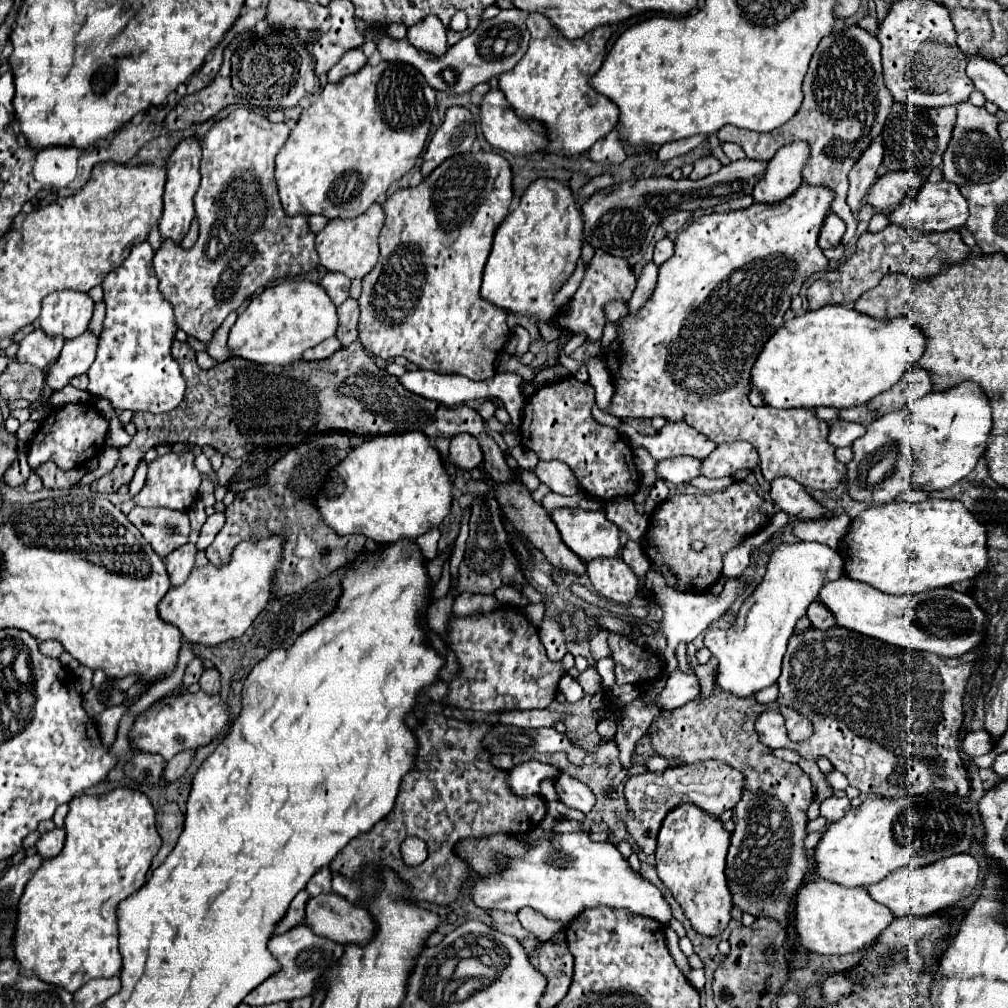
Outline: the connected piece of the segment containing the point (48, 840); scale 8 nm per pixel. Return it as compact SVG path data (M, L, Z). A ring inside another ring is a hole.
M52 829L52 831L46 831L40 835L36 847L38 847L38 853L44 857L44 859L50 859L52 855L58 855L64 847L64 839L66 839L66 831L64 829Z

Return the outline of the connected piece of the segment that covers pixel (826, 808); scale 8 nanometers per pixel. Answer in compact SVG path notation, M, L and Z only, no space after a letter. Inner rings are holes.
M830 797L830 799L822 801L822 805L820 805L820 815L822 815L824 819L828 819L828 821L838 821L838 819L842 819L848 811L850 811L850 801L848 801L848 797L842 797L842 799Z

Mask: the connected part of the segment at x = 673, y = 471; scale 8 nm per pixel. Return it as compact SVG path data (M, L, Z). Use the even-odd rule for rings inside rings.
M672 457L672 459L658 461L654 471L658 479L670 481L670 483L688 483L690 479L700 475L698 467L700 467L700 461L694 457Z

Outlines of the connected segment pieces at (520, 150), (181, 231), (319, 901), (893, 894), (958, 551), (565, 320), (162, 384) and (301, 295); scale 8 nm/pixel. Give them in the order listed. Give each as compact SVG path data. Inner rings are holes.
M490 89L482 103L480 103L480 125L486 141L492 147L498 147L502 151L508 151L512 155L532 155L532 153L542 153L544 147L548 145L546 139L546 129L536 123L536 121L522 121L514 113L514 109L506 103L506 97L500 93L500 89Z
M196 137L184 139L174 153L170 155L170 161L166 165L168 171L168 179L166 179L166 191L164 191L164 213L160 217L158 229L162 239L170 239L176 245L182 243L182 239L188 233L188 227L194 219L194 195L198 191L198 183L200 183L200 173L198 173L198 161L202 157L202 149L200 149L200 141Z
M326 893L326 895L312 897L308 907L306 907L306 923L312 927L314 933L324 935L332 941L338 941L340 945L352 943L352 945L364 947L372 939L372 935L376 933L376 925L374 925L374 919L372 919L370 911L364 905L350 903L336 893Z
M960 853L948 859L938 859L936 863L918 869L900 867L890 875L886 875L882 881L868 885L866 891L876 903L886 905L894 917L906 917L906 915L928 917L946 907L952 907L958 901L964 901L974 891L978 875L980 875L978 861L970 853Z
M960 501L874 505L852 519L840 541L844 573L888 595L922 593L974 579L988 563L986 529Z
M596 251L596 255L592 257L590 267L584 273L584 279L578 287L578 291L574 293L568 311L562 313L558 317L560 327L572 331L572 333L588 333L590 341L598 341L602 337L602 329L606 325L606 317L604 317L604 305L614 301L614 299L622 299L628 301L632 297L632 291L636 287L636 277L632 273L632 269L628 267L626 259L614 259L612 255L606 255L604 251Z
M148 241L130 249L122 267L110 271L102 281L106 319L98 337L98 351L88 369L90 395L104 397L116 411L172 411L184 397L186 383L176 359L170 353L174 335L178 331L174 309L158 289L158 277L152 269L154 251Z
M284 281L280 285L268 287L264 289L260 295L252 297L250 305L246 307L244 313L238 315L236 323L230 329L228 335L228 349L230 355L234 357L242 357L260 365L290 365L294 361L302 359L302 353L318 343L322 343L324 339L332 337L336 333L338 327L338 315L336 315L336 307L330 303L330 297L318 287L318 283L312 281Z

